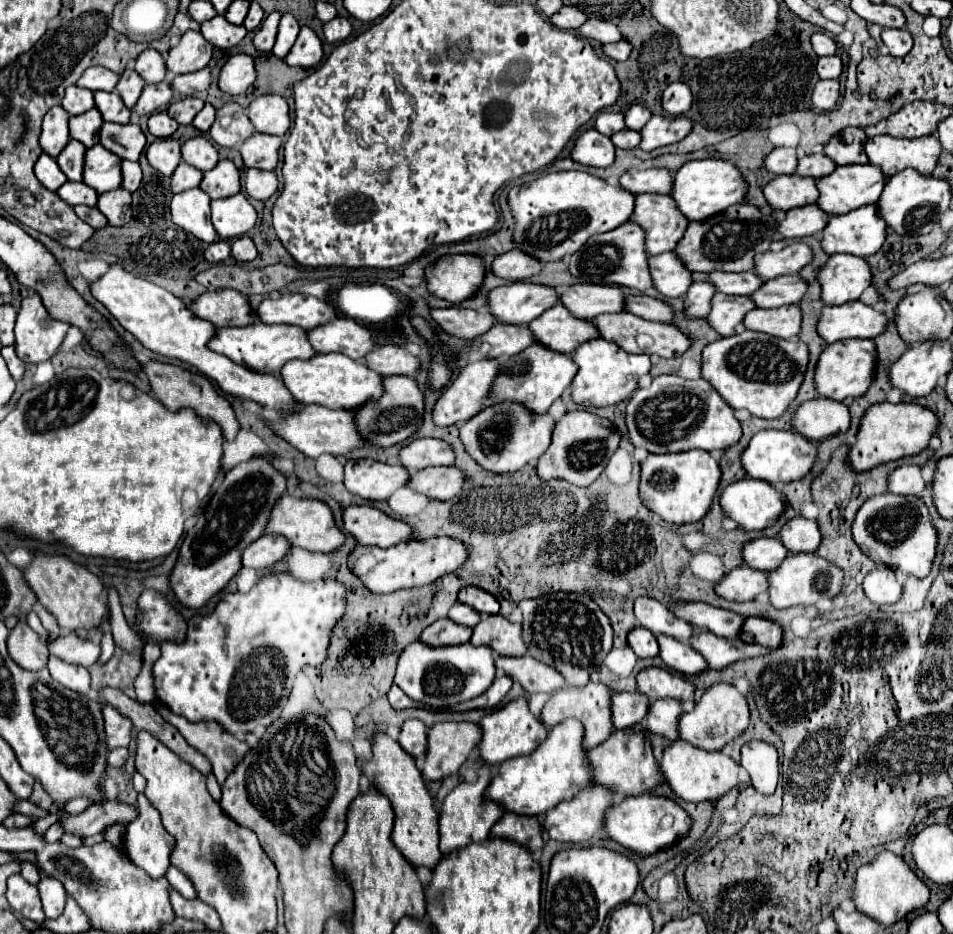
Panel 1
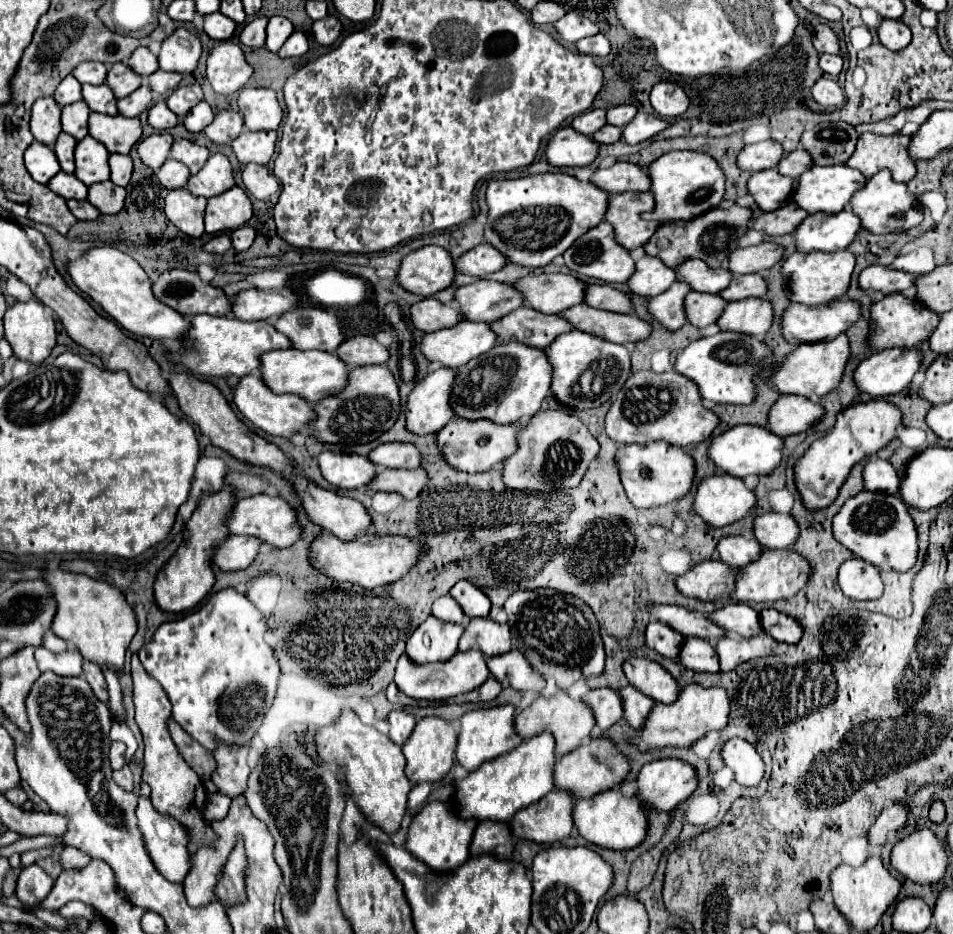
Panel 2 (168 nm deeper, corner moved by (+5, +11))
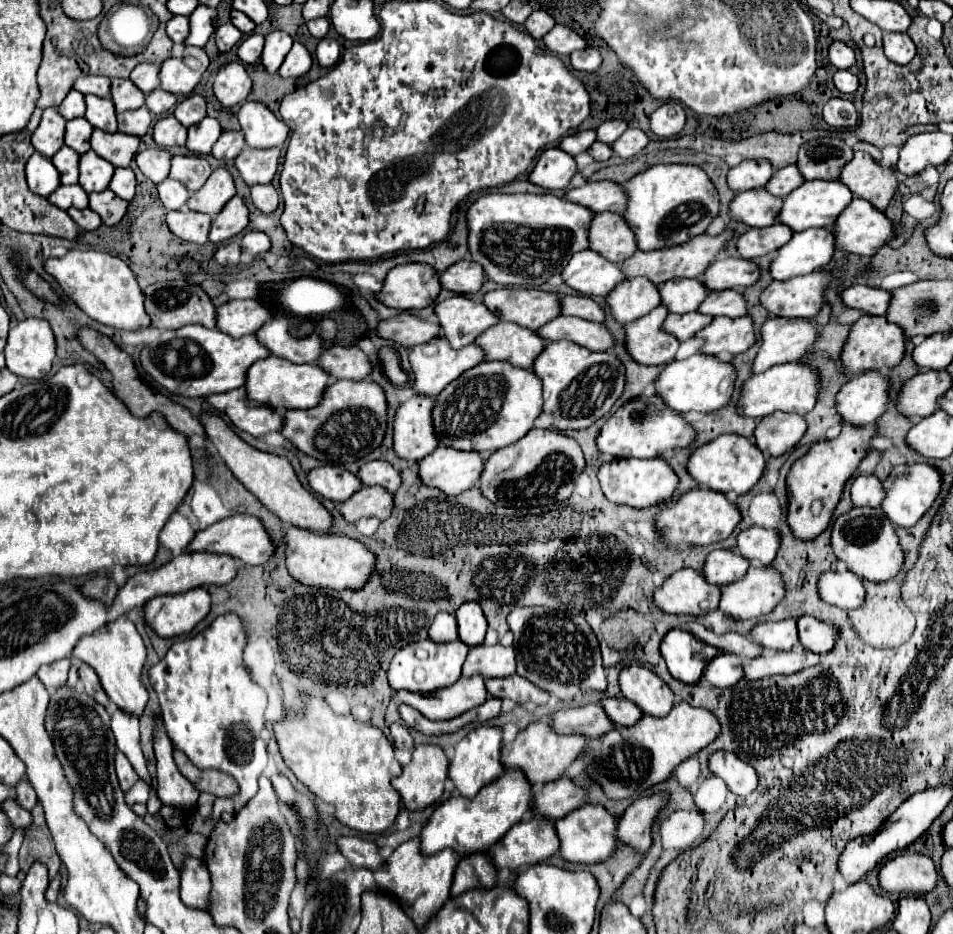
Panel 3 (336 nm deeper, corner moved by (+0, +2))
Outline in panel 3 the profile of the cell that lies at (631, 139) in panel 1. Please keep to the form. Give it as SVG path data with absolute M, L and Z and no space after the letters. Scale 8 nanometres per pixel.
M594 142L590 146L590 154L594 156L594 160L608 160L612 156L612 148L608 144L602 144L602 142Z

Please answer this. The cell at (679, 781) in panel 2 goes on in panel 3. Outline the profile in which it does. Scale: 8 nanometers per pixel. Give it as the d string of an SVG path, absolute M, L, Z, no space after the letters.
M656 792L652 796L642 796L632 802L618 824L620 842L626 846L634 846L640 852L646 852L652 844L652 824L668 802L668 792Z

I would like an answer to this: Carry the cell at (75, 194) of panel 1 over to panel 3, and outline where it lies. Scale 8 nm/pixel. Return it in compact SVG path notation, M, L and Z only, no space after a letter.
M74 184L74 186L60 186L58 190L54 190L48 200L52 204L56 204L58 208L62 210L68 210L68 208L86 208L88 206L88 194L84 192L84 188L80 184Z

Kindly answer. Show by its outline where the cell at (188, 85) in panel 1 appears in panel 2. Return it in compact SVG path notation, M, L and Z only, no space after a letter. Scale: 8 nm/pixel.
M155 71L153 75L147 77L147 85L149 89L157 95L157 97L165 97L167 91L173 91L179 87L181 83L181 75L177 73L165 73L165 71Z

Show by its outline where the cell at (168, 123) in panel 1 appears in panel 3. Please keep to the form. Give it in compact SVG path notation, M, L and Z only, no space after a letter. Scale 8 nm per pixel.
M168 114L154 126L154 142L164 148L182 146L186 142L186 128L172 114Z

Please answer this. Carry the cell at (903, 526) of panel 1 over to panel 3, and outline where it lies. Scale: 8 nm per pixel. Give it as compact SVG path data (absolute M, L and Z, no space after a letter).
M880 506L878 508L852 508L850 512L838 516L836 522L832 524L832 548L838 560L846 562L848 570L872 582L890 580L904 566L904 550L896 536L894 524L886 520Z

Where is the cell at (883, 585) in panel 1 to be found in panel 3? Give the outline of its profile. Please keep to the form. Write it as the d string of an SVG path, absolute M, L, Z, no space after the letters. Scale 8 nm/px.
M826 572L820 576L818 590L824 602L852 610L866 602L866 588L864 580L860 576L854 576L854 572Z

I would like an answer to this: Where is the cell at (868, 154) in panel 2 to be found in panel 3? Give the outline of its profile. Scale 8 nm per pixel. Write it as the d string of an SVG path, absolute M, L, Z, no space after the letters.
M856 152L854 158L844 166L840 180L852 190L854 196L886 210L898 190L896 174L898 172L894 168L884 168L880 162L874 162L870 154Z

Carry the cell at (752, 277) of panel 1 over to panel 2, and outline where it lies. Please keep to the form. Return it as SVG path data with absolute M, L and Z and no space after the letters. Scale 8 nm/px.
M689 259L681 263L675 269L675 273L677 273L677 281L687 283L691 291L699 291L699 293L717 293L721 291L721 287L727 287L731 279L725 267L711 269L711 267L705 267L705 263L701 263L699 259Z

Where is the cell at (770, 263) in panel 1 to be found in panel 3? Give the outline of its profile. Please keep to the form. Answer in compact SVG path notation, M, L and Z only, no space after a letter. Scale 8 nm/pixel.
M718 258L714 260L706 274L704 284L708 290L728 290L728 288L748 288L760 278L760 266L752 260L742 258Z

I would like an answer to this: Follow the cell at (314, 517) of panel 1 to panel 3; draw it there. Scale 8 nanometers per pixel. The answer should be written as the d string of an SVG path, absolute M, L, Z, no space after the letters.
M234 514L228 518L218 520L216 524L198 530L196 536L192 538L192 542L188 544L190 552L214 552L214 554L230 554L238 560L242 560L244 564L266 564L274 552L276 552L276 544L270 538L268 530L264 528L262 520L250 514Z

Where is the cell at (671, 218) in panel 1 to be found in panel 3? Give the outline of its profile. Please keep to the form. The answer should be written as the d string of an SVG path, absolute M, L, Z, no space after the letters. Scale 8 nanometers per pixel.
M602 212L592 220L590 248L614 264L622 264L622 260L638 250L638 244L634 244L634 232L630 232L630 226L622 220L622 214Z

